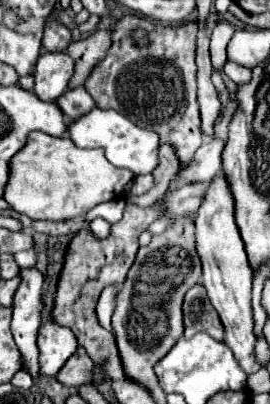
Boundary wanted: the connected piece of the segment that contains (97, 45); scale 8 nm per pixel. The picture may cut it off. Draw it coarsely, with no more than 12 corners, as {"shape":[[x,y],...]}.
{"shape":[[99,27],[89,39],[71,43],[75,59],[71,87],[85,83],[95,61],[109,45],[109,31]]}

